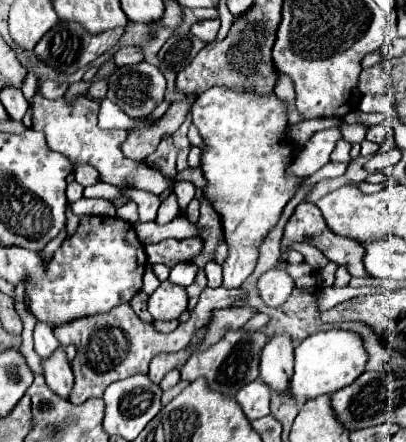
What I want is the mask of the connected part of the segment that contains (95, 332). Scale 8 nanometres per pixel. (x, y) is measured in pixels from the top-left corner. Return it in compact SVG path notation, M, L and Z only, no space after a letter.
M223 286L219 288L205 288L199 304L191 312L191 318L185 324L179 324L175 332L171 334L161 334L153 328L153 324L143 322L137 318L133 312L131 304L117 306L113 312L107 314L95 314L95 316L83 316L73 322L67 322L59 328L55 328L55 338L59 340L61 346L73 344L77 348L77 356L73 362L73 374L75 374L75 386L71 392L71 402L73 404L83 404L89 398L103 396L105 388L121 378L129 378L133 374L147 374L149 362L163 352L179 352L187 342L191 340L191 334L205 326L211 318L211 312L217 308L231 308L235 302L243 300L247 294L241 288L235 290L225 290Z

